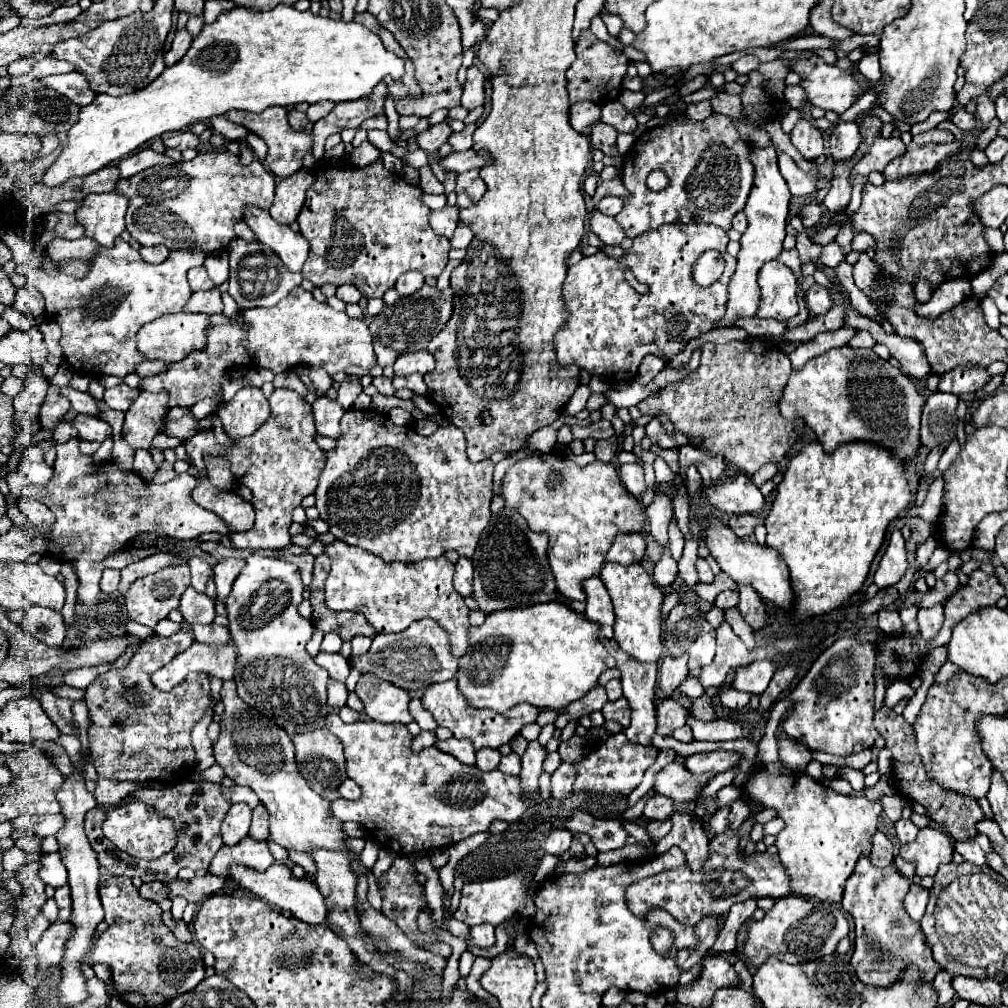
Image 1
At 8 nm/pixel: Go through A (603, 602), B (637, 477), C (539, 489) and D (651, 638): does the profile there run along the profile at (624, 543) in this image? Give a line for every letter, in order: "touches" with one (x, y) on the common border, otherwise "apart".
A: apart
B: apart
C: touches (619, 535)
D: touches (622, 564)

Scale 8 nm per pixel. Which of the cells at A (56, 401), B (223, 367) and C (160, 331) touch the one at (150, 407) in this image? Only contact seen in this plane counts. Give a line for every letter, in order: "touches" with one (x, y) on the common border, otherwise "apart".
A: apart
B: touches (158, 392)
C: apart

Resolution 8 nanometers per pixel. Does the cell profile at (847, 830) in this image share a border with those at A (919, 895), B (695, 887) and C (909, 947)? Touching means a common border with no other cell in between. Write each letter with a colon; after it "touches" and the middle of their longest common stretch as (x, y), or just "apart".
A: apart
B: touches (786, 871)
C: touches (850, 875)

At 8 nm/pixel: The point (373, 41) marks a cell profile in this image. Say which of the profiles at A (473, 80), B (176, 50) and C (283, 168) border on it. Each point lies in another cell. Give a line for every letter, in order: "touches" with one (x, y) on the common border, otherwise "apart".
A: apart
B: touches (183, 55)
C: touches (255, 112)

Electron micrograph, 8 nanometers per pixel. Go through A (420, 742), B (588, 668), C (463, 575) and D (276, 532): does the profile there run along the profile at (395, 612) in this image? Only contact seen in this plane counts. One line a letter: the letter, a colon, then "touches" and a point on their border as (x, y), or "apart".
A: apart
B: touches (469, 642)
C: touches (453, 583)
D: apart

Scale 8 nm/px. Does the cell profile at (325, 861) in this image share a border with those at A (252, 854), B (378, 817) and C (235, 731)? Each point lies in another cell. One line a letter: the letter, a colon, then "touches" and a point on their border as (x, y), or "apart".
A: apart
B: apart
C: touches (330, 850)

